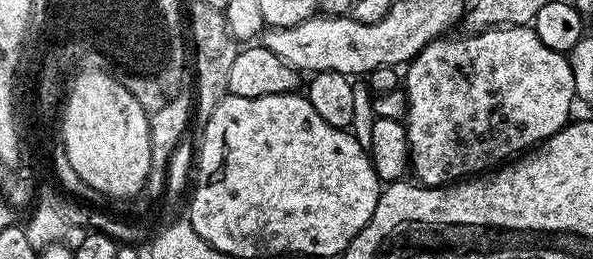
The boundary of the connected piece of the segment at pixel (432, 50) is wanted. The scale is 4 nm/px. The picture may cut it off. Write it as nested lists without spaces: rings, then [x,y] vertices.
[[[507,25],[503,29],[484,29],[481,33],[471,33],[453,37],[444,35],[436,41],[425,45],[413,60],[408,62],[403,73],[403,92],[405,95],[405,115],[403,124],[409,140],[409,164],[414,178],[422,185],[436,187],[439,185],[451,185],[454,181],[468,179],[474,175],[480,175],[518,155],[538,146],[551,135],[555,135],[570,124],[569,112],[575,106],[575,75],[571,75],[569,58],[559,51],[551,51],[543,39],[539,39],[536,28],[524,25]]]

